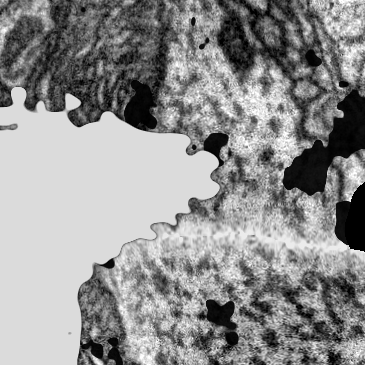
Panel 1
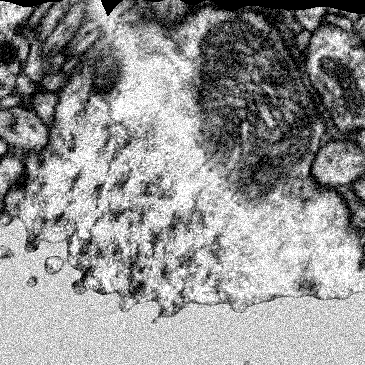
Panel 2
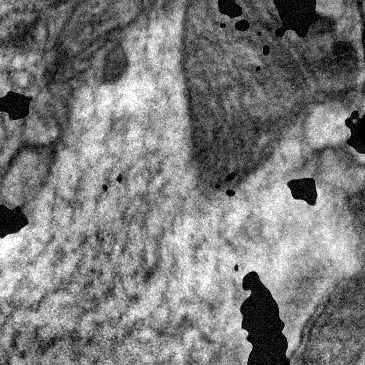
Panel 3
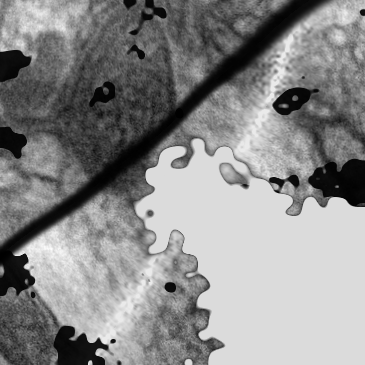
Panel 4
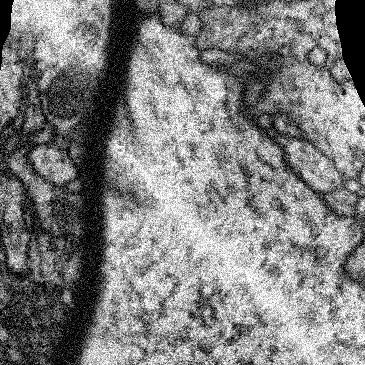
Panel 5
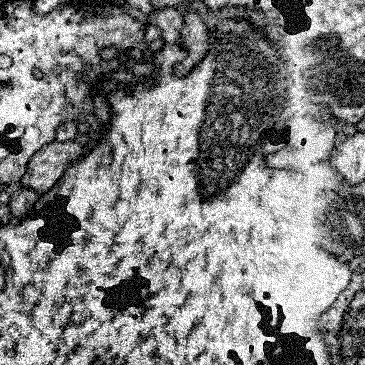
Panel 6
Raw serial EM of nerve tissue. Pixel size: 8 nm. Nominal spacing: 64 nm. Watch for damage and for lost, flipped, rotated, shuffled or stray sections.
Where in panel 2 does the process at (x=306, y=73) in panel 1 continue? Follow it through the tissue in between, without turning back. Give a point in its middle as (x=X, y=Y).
(x=51, y=83)

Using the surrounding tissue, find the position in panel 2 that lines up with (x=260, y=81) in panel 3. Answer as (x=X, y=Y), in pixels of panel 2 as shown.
(x=275, y=118)

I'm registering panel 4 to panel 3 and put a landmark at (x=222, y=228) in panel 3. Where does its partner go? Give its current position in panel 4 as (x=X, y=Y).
(x=103, y=218)

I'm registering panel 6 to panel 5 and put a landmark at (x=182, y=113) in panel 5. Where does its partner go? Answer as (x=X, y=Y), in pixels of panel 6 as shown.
(x=153, y=127)

